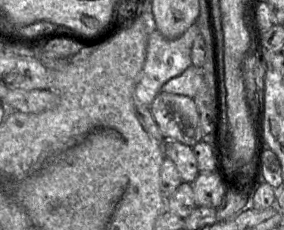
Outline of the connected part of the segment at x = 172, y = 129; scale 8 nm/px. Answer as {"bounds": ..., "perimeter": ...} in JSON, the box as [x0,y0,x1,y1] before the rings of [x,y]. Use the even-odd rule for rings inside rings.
{"bounds":[150,91,203,148],"perimeter":[[[160,91],[151,103],[150,111],[165,141],[178,141],[192,148],[202,141],[203,133],[193,98]]]}

